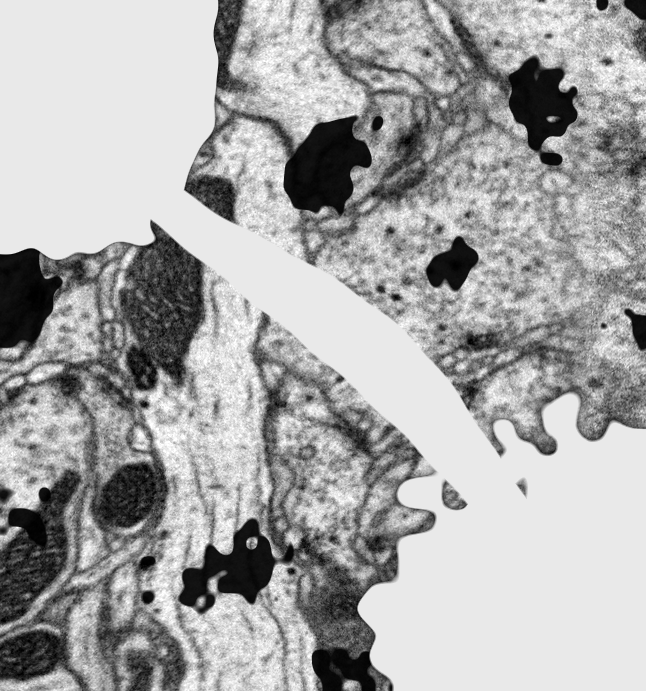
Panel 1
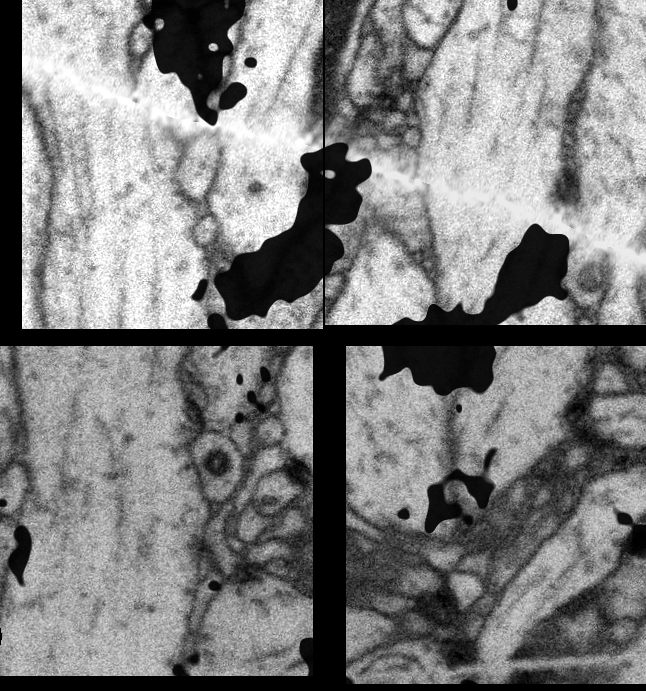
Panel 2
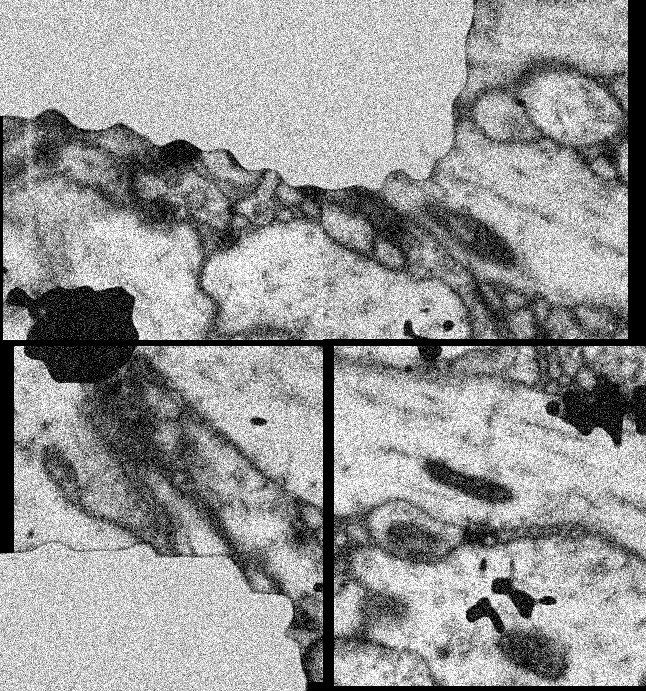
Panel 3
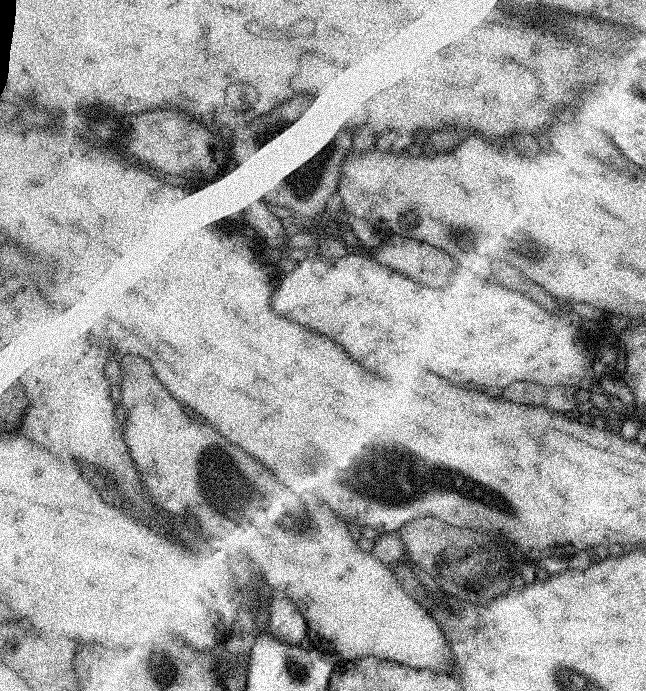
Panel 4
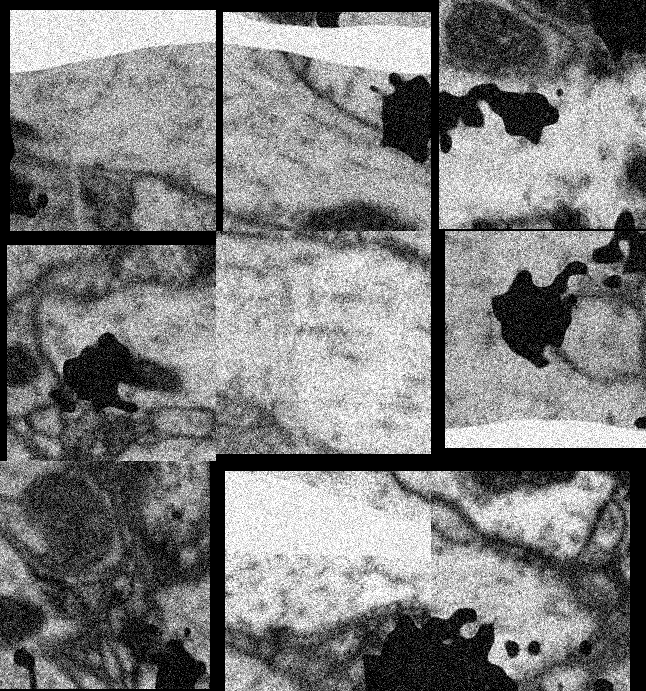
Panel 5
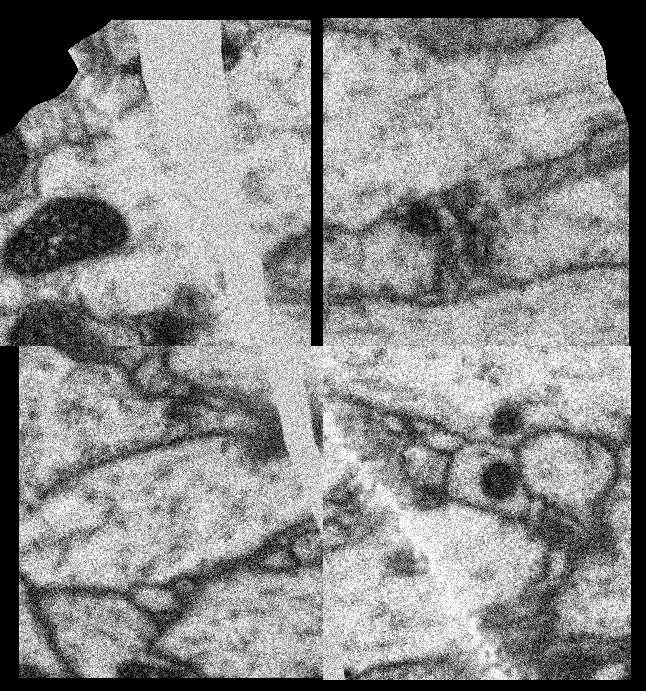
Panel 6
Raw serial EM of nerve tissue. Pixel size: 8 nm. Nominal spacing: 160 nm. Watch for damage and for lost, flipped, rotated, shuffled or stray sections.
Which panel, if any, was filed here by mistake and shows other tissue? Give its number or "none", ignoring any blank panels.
1

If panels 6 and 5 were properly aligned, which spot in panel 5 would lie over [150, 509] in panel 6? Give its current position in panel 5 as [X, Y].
[315, 574]

